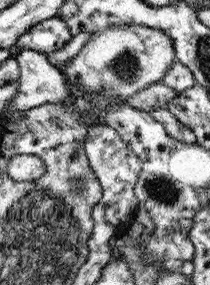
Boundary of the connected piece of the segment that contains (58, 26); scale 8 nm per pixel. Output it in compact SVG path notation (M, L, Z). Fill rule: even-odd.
M58 16L39 22L18 38L17 46L27 51L52 53L71 40L69 26Z

